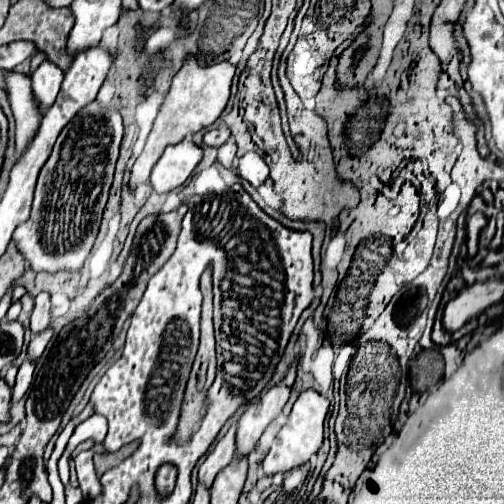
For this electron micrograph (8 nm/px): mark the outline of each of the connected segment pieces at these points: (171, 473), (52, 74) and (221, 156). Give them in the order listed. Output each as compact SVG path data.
M164 464L164 466L160 466L154 480L156 480L156 492L158 492L158 496L166 498L166 496L174 490L174 482L176 482L174 464Z
M44 60L32 72L32 90L34 90L36 100L42 110L46 110L54 104L62 80L64 80L64 72L58 66L54 66L50 60Z
M230 138L224 146L218 148L218 162L220 162L224 168L232 168L234 156L236 156L236 144L234 144L234 138Z

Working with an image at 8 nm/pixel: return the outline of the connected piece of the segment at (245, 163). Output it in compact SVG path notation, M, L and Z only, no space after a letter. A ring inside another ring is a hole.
M248 152L248 154L244 154L242 158L240 158L240 162L238 162L238 174L242 176L242 178L246 178L254 188L258 188L260 184L264 184L264 180L268 178L268 166L266 166L266 162L258 156L258 154L254 154L254 152Z

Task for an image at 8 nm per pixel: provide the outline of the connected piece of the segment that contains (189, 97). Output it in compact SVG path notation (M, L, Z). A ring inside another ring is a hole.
M190 54L186 58L184 66L180 68L180 72L172 80L170 92L168 92L168 96L166 96L166 100L154 120L152 132L148 134L146 146L132 166L130 190L136 190L140 184L144 184L150 178L150 172L152 172L154 164L158 162L158 158L162 156L166 146L178 144L188 134L196 134L198 130L210 126L224 112L226 102L230 98L230 84L232 84L234 74L236 74L236 64L232 64L230 60L222 60L212 66L200 66L196 56Z

